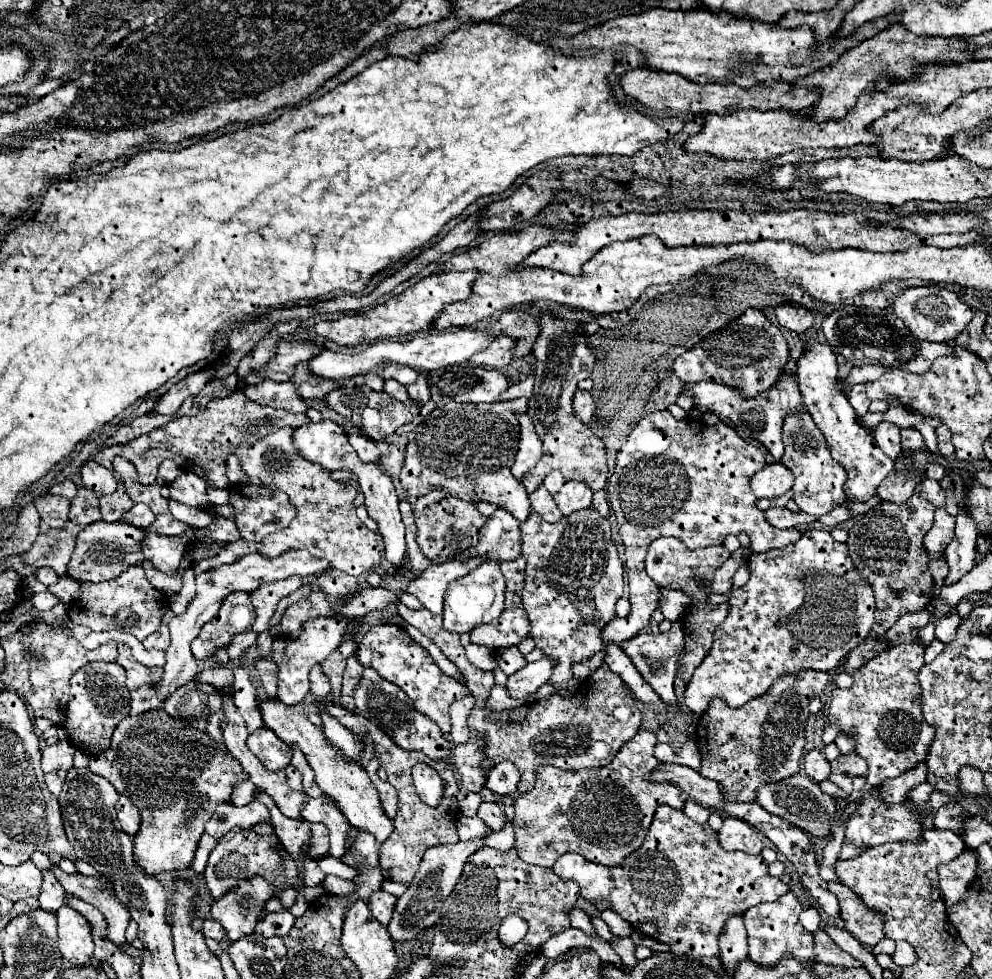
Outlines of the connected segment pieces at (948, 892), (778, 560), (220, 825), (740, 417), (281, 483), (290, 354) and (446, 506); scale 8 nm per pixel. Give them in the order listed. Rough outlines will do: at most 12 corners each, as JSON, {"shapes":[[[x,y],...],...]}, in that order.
{"shapes":[[[976,853],[938,867],[944,903],[952,909],[976,879]],[[808,529],[750,579],[686,685],[696,715],[832,671],[874,625],[846,543]],[[260,801],[244,807],[218,805],[206,833],[220,839],[234,827],[270,823]],[[790,375],[754,399],[720,383],[688,385],[696,409],[718,413],[776,461],[784,417],[806,411]],[[292,427],[236,449],[254,485],[284,491],[292,525],[258,543],[308,549],[360,577],[378,533],[342,487],[292,447]],[[282,341],[274,361],[248,375],[248,385],[290,381],[298,363],[324,347],[314,341]],[[444,489],[414,501],[432,563],[474,547],[486,517]]]}

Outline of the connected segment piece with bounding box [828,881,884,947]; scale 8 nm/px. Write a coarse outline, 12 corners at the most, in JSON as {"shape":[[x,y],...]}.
{"shape":[[838,881],[838,897],[846,929],[866,947],[884,939],[884,915]]}

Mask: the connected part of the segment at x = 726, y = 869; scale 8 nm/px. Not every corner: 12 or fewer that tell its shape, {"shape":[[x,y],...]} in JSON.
{"shape":[[660,805],[622,871],[552,865],[676,955],[788,885]]}

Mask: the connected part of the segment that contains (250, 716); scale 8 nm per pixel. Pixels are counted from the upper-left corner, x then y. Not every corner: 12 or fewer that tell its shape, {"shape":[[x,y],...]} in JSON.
{"shape":[[244,665],[234,667],[234,705],[248,731],[264,725]]}

